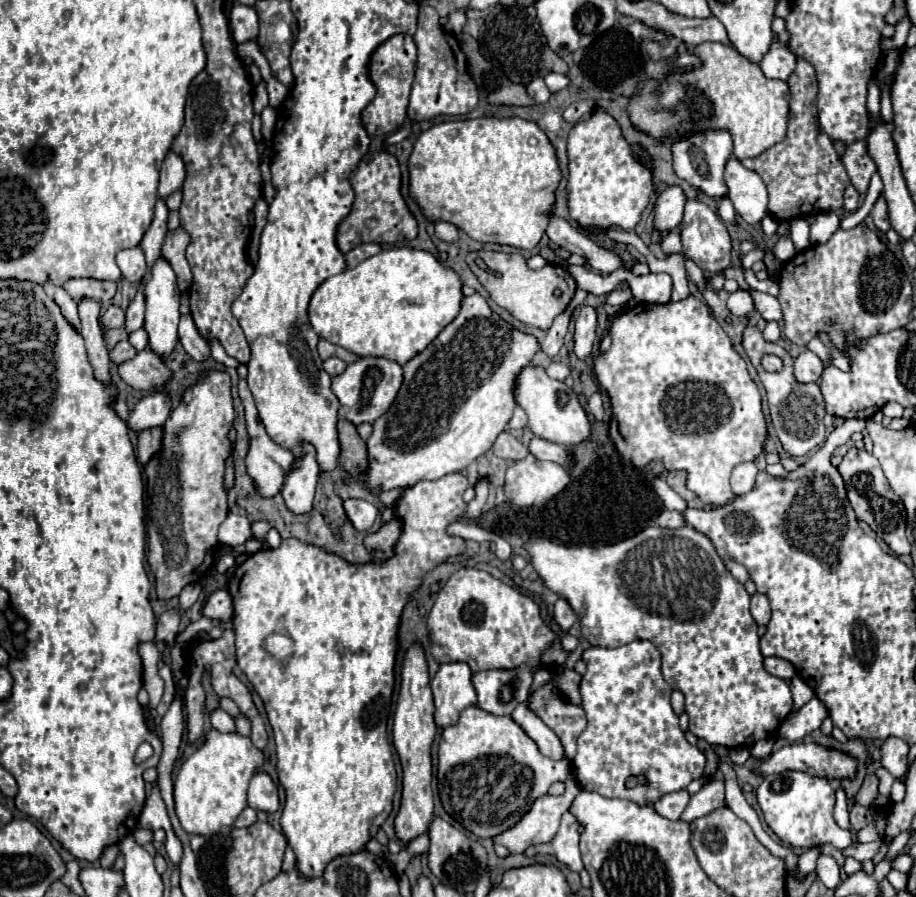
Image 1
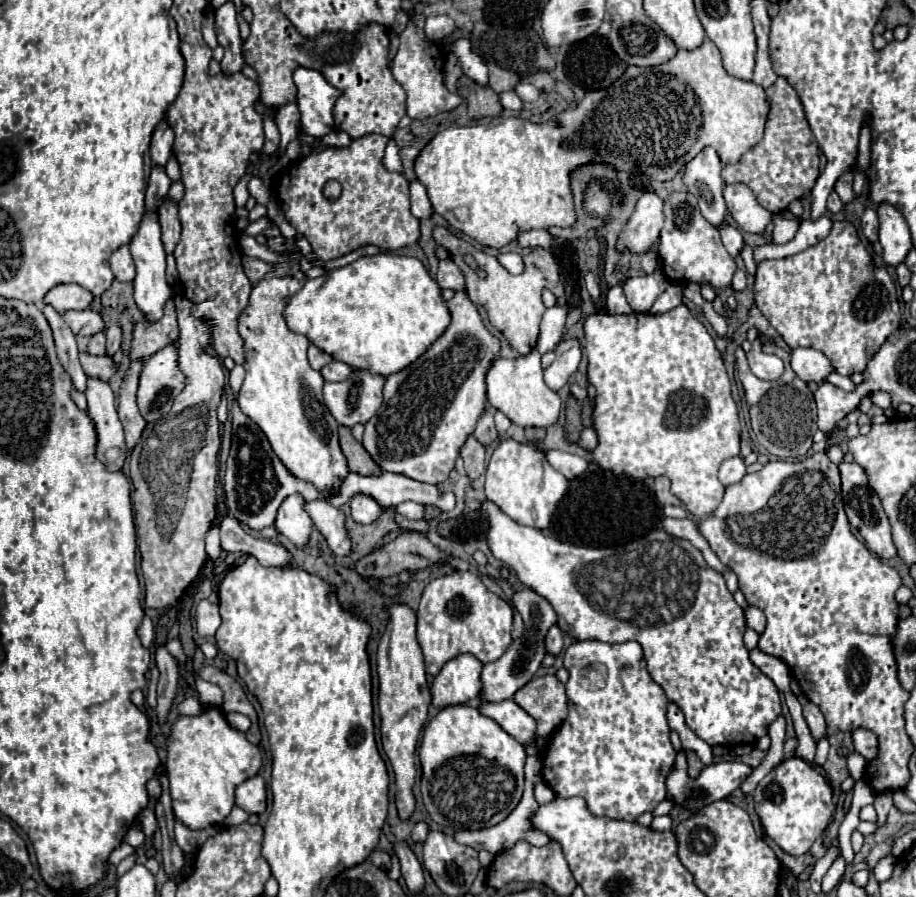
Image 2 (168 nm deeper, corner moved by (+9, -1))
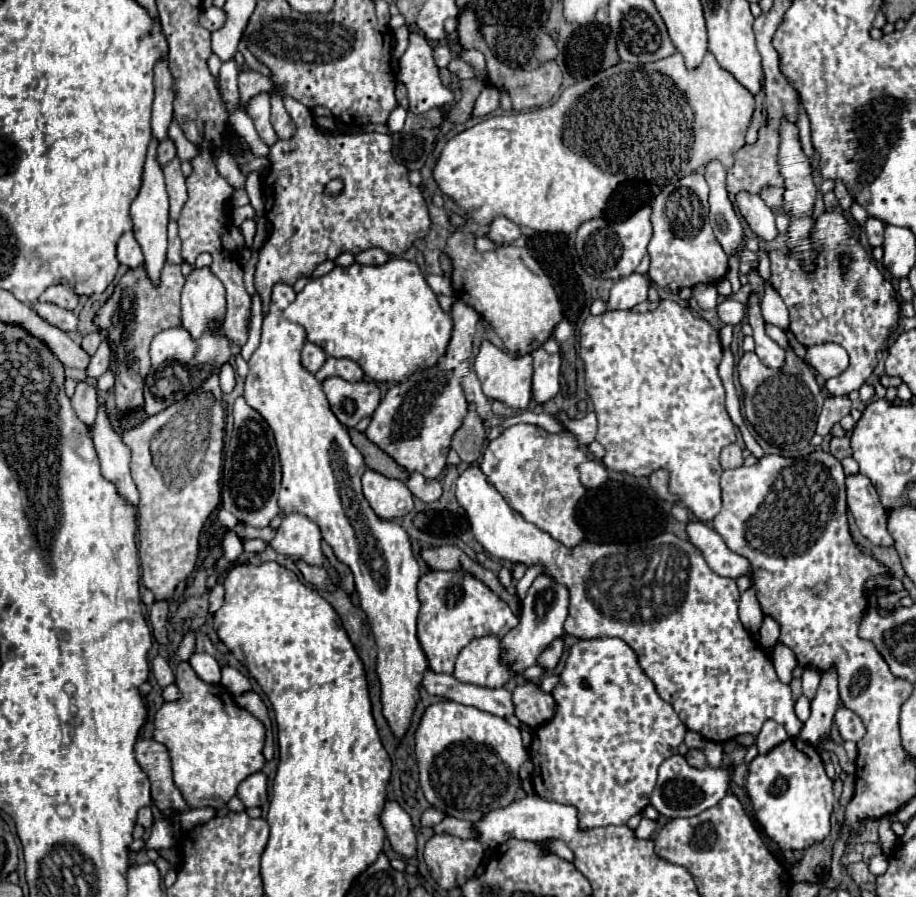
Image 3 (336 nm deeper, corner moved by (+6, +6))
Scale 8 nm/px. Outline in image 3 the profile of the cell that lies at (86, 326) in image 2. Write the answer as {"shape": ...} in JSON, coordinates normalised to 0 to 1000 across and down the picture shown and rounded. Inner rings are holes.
{"shape":[[[39,336],[39,338],[35,338],[33,340],[48,358],[52,358],[55,362],[61,362],[63,367],[68,367],[68,369],[81,369],[83,367],[83,362],[85,362],[85,353],[81,351],[81,347],[72,347],[72,344],[68,344],[68,342],[59,342],[57,338],[44,338],[44,336]]]}

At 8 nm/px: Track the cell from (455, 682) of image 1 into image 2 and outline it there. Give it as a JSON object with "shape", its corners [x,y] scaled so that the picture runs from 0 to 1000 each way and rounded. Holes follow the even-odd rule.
{"shape":[[[503,729],[499,734],[490,736],[471,760],[471,787],[486,789],[490,785],[508,785],[508,783],[519,780],[525,769],[525,760],[523,760],[525,745],[527,745],[527,740],[514,729]]]}

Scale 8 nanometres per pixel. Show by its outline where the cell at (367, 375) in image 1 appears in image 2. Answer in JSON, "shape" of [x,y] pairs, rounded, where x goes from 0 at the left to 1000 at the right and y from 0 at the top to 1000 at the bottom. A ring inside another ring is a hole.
{"shape":[[[385,412],[379,424],[355,426],[355,450],[370,473],[379,477],[392,470],[398,473],[418,450],[418,428],[416,417]]]}

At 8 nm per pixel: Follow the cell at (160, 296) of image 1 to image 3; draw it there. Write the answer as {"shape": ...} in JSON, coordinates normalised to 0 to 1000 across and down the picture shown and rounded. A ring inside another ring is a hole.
{"shape":[[[166,153],[164,162],[162,162],[159,179],[157,179],[155,208],[142,229],[142,242],[146,246],[146,264],[155,275],[159,302],[168,315],[172,315],[177,295],[181,291],[181,249],[183,249],[183,217],[181,217],[181,208],[179,208],[179,193],[170,177],[170,166],[172,166],[172,155]]]}

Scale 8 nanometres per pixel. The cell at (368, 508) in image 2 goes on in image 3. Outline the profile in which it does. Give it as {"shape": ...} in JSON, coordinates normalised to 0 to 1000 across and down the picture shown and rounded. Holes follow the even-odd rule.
{"shape":[[[400,525],[395,532],[397,554],[417,579],[432,579],[450,570],[452,559],[443,538],[424,534],[413,525]]]}

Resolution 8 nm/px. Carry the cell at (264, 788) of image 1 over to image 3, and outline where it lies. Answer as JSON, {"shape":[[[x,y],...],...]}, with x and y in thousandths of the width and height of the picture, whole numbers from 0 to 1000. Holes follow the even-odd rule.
{"shape":[[[282,860],[260,875],[260,891],[269,900],[286,900],[293,893],[293,866]]]}

